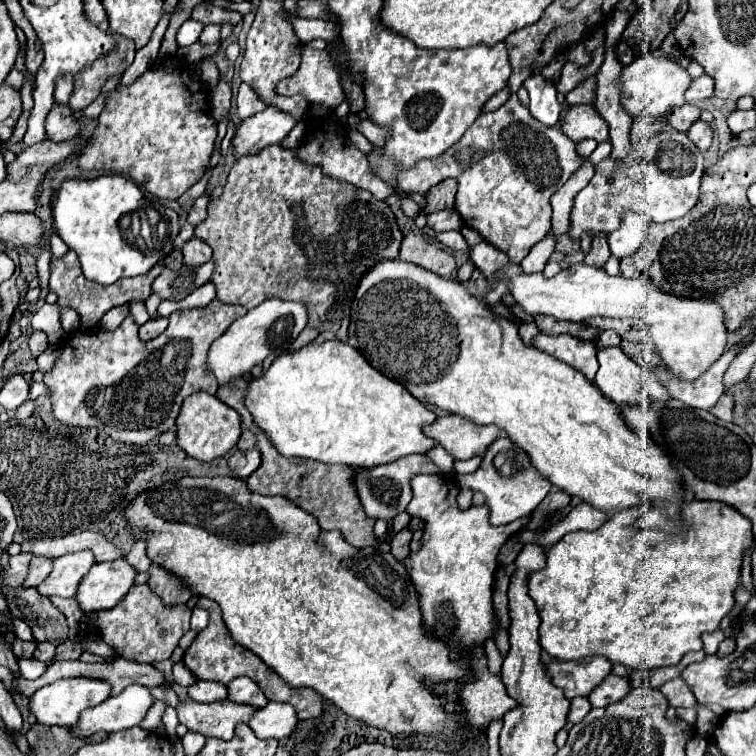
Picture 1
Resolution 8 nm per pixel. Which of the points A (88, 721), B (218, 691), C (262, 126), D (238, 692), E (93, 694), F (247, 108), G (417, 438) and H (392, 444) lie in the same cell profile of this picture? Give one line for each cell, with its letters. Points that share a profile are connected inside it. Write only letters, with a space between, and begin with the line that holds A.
A
B
C
D
E
F
G H

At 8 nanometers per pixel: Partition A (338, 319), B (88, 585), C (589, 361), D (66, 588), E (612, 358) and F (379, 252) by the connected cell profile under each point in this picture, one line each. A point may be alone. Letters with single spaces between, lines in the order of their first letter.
A F
B
C
D
E

